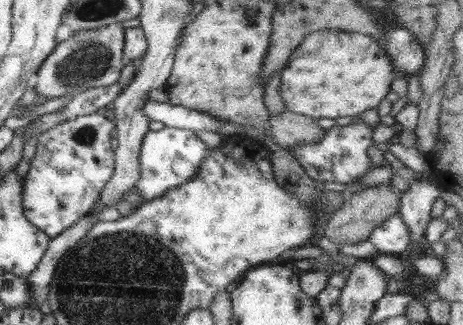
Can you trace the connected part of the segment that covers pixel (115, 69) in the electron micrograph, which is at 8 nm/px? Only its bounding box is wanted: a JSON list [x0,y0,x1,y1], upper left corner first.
[33,23,124,99]

